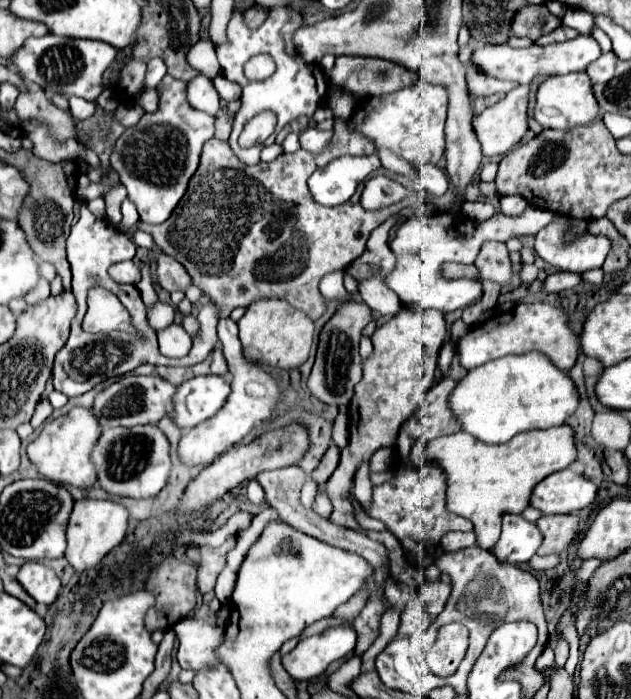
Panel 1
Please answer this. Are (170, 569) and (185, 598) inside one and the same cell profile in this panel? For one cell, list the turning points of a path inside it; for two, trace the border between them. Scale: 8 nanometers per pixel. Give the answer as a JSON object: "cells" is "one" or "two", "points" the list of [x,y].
{"cells":"one","points":[[180,583]]}

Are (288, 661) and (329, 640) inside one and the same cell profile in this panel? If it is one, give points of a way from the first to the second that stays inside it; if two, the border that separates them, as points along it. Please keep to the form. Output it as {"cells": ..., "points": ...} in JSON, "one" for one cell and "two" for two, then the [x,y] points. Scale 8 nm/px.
{"cells":"one","points":[[308,651]]}

